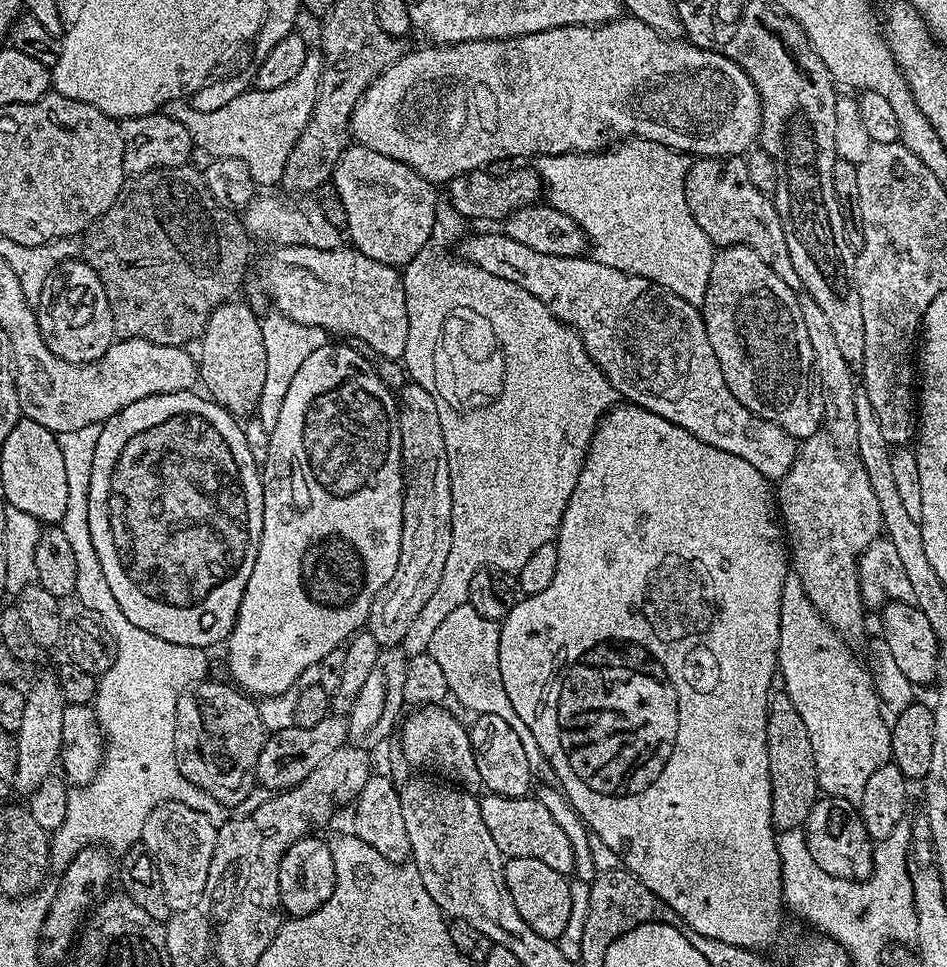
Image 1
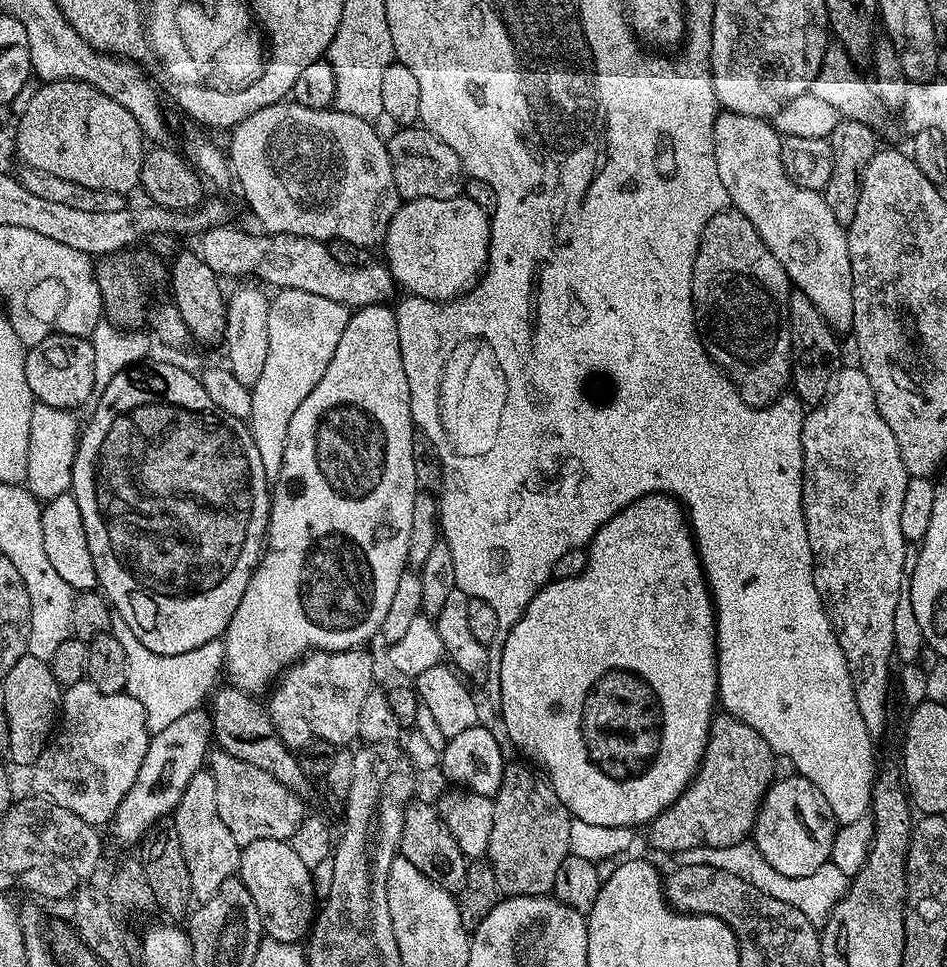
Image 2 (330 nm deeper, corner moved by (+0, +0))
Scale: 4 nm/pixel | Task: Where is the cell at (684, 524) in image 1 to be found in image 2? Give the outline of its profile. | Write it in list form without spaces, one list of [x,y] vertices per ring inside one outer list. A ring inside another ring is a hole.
[[[652,492],[649,496],[638,498],[596,531],[596,537],[587,545],[586,551],[586,570],[574,578],[552,580],[545,584],[530,606],[526,606],[522,618],[518,618],[516,625],[508,632],[502,646],[502,690],[498,711],[504,719],[504,732],[512,739],[513,746],[522,755],[529,756],[524,758],[537,769],[544,768],[543,775],[575,819],[594,822],[594,826],[635,829],[636,824],[651,824],[654,817],[665,812],[682,795],[684,787],[695,776],[700,760],[704,757],[708,727],[712,724],[714,709],[718,704],[716,609],[708,590],[708,581],[704,579],[700,556],[696,553],[696,542],[688,517],[675,496]]]

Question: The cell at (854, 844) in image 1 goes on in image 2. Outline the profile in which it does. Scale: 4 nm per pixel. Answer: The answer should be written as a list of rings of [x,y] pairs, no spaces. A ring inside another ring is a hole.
[[[791,775],[773,779],[760,804],[751,839],[774,870],[790,878],[802,878],[831,861],[838,825],[834,810],[830,810],[830,802],[826,802],[826,794],[805,776]]]

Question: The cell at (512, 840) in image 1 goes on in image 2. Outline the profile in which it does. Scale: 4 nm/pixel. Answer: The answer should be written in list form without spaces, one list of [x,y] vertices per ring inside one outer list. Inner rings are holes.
[[[713,715],[712,724],[708,727],[708,741],[704,747],[704,757],[700,760],[700,767],[697,768],[690,783],[684,787],[682,795],[647,825],[649,846],[657,848],[660,852],[675,854],[695,848],[717,848],[745,843],[752,835],[760,804],[777,775],[776,763],[778,760],[771,746],[766,742],[766,738],[762,738],[762,734],[758,734],[754,726],[748,726],[737,716]]]

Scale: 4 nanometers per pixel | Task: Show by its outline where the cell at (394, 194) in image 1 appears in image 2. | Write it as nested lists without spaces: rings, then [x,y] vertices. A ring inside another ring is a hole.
[[[281,102],[279,104],[268,105],[264,109],[259,109],[257,113],[250,114],[235,128],[231,129],[228,140],[228,150],[226,150],[227,161],[230,165],[231,175],[235,183],[240,183],[240,188],[244,191],[244,200],[248,203],[250,211],[256,215],[256,220],[261,224],[265,233],[271,234],[294,234],[295,236],[305,236],[311,240],[329,241],[345,240],[354,242],[354,246],[362,246],[369,250],[375,249],[374,246],[383,245],[384,235],[394,218],[397,208],[402,201],[398,190],[394,186],[394,174],[390,170],[390,154],[385,137],[376,133],[377,125],[370,120],[354,118],[354,114],[337,112],[332,108],[322,110],[310,110],[310,106],[302,106],[295,102]]]

